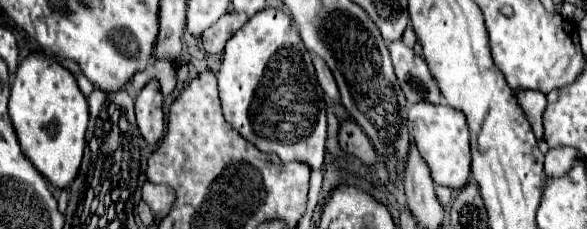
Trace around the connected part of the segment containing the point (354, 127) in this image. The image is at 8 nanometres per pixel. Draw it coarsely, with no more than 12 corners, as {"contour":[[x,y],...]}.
{"contour":[[354,120],[338,126],[338,144],[364,164],[376,162],[376,152]]}

